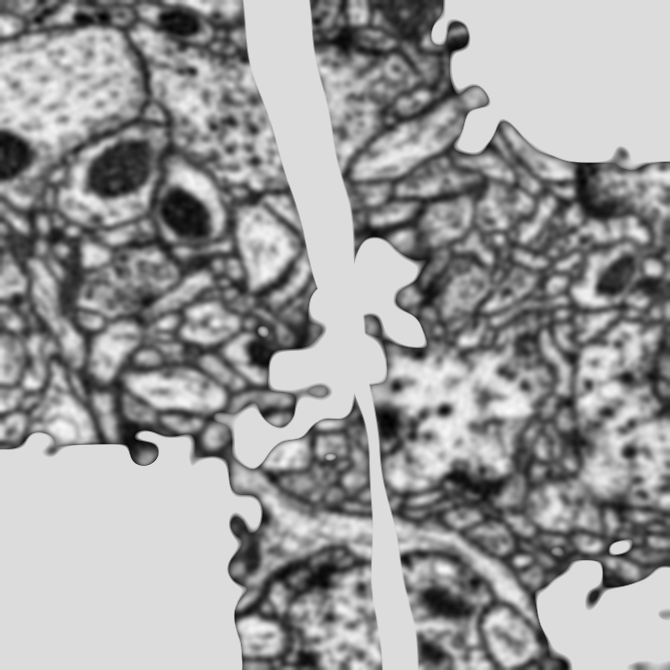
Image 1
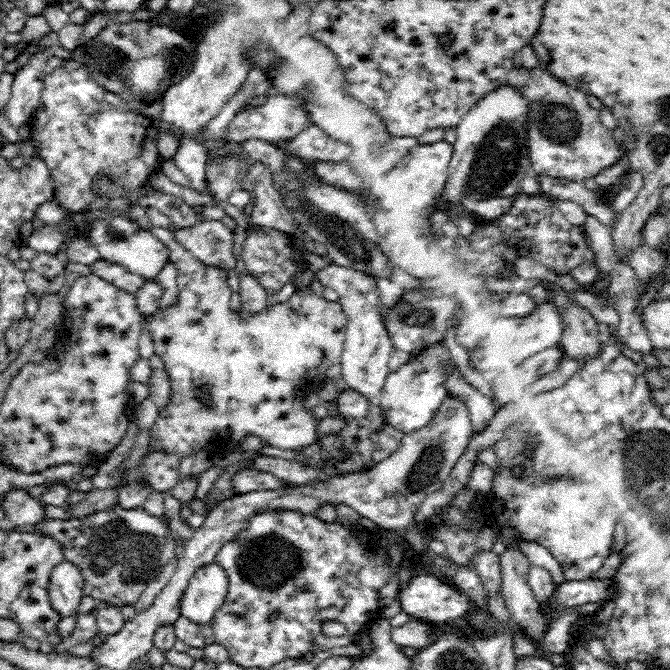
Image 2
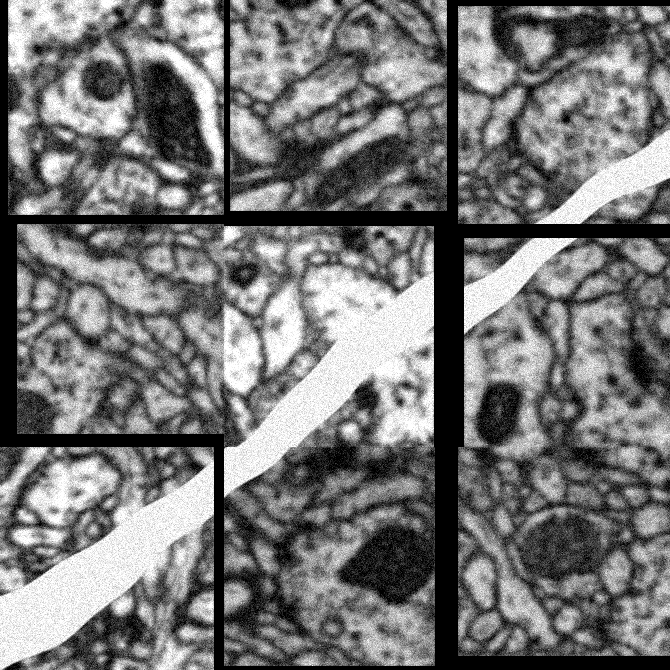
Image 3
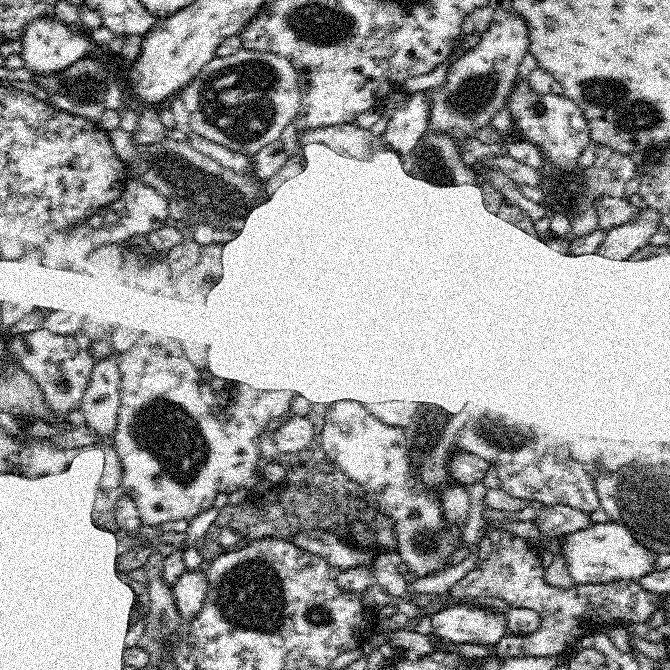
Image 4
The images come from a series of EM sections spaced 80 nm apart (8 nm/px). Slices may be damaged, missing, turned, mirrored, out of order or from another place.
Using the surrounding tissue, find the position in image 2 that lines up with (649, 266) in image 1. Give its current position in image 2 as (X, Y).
(78, 216)

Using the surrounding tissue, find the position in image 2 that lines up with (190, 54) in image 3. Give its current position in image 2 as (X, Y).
(487, 91)

